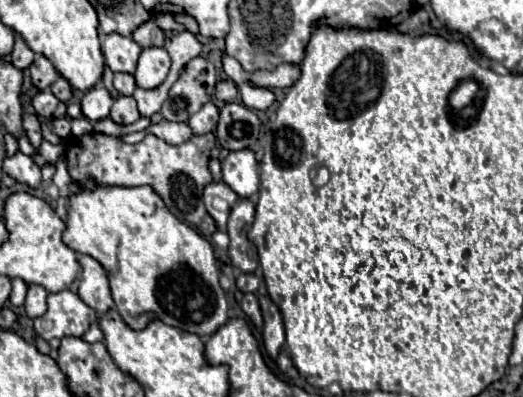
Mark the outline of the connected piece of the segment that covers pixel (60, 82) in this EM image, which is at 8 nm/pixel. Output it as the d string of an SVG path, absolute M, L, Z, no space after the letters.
M58 77L58 79L50 85L50 91L52 91L60 101L64 101L64 103L68 103L68 99L72 97L72 89L70 89L68 81L62 79L62 77Z

